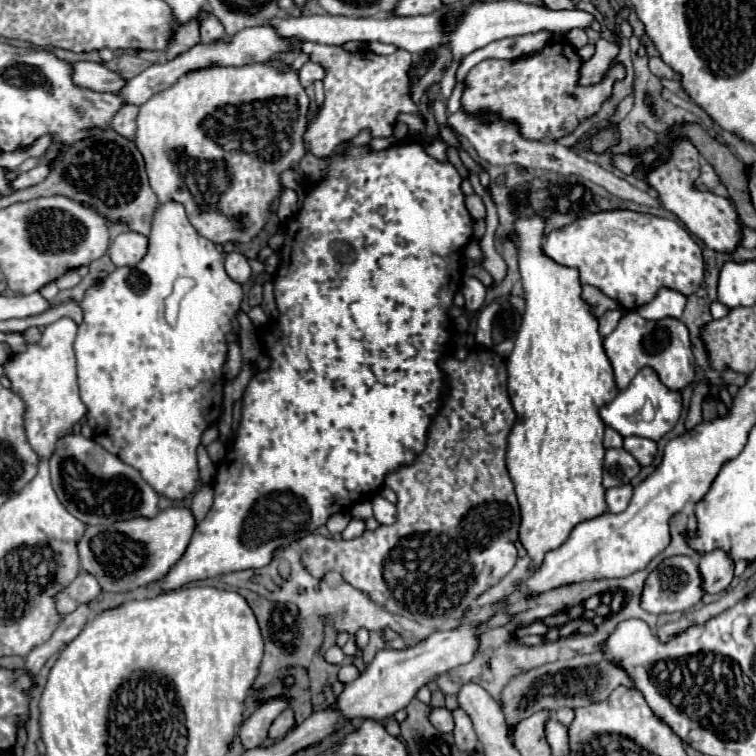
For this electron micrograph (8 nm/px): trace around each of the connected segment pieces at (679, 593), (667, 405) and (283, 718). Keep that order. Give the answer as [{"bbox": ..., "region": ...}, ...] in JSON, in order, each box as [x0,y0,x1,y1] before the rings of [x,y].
[{"bbox":[641,556,703,614],"region":[[[671,556],[665,558],[645,580],[645,588],[641,594],[641,608],[651,614],[669,614],[669,612],[683,612],[693,608],[703,598],[701,590],[701,576],[697,564],[691,556]]]},{"bbox":[601,368,681,440],"region":[[[649,368],[639,370],[639,374],[633,378],[633,382],[627,386],[627,390],[619,392],[617,398],[601,408],[601,418],[603,422],[617,430],[621,436],[641,436],[641,438],[651,438],[659,440],[667,432],[671,432],[681,416],[681,394],[667,390],[657,374]]]},{"bbox":[269,708,295,740],"region":[[[287,708],[287,710],[285,710],[281,716],[277,716],[275,722],[271,724],[271,728],[269,728],[269,738],[273,738],[273,740],[283,738],[293,726],[295,726],[295,714],[293,714],[291,708]]]}]

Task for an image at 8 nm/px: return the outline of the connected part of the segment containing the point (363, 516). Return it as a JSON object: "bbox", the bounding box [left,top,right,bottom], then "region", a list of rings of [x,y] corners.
{"bbox":[351,501,373,520],"region":[[[362,501],[354,505],[353,512],[351,512],[355,518],[359,520],[367,520],[373,516],[372,504],[370,501]]]}

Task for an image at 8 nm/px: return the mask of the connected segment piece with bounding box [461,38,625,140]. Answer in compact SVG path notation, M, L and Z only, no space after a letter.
M551 38L541 52L517 60L483 60L465 78L461 110L467 116L495 116L515 122L519 134L529 140L557 140L571 132L583 118L595 114L601 102L609 98L613 82L625 74L621 66L615 66L599 84L579 86L579 66L581 60L567 38Z

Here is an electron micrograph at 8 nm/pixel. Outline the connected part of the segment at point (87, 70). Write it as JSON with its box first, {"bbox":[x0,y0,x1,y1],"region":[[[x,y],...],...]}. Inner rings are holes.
{"bbox":[73,62,127,94],"region":[[[75,62],[73,68],[73,82],[77,82],[77,86],[81,88],[119,94],[127,84],[127,80],[119,76],[119,72],[109,70],[107,66],[97,62]]]}

